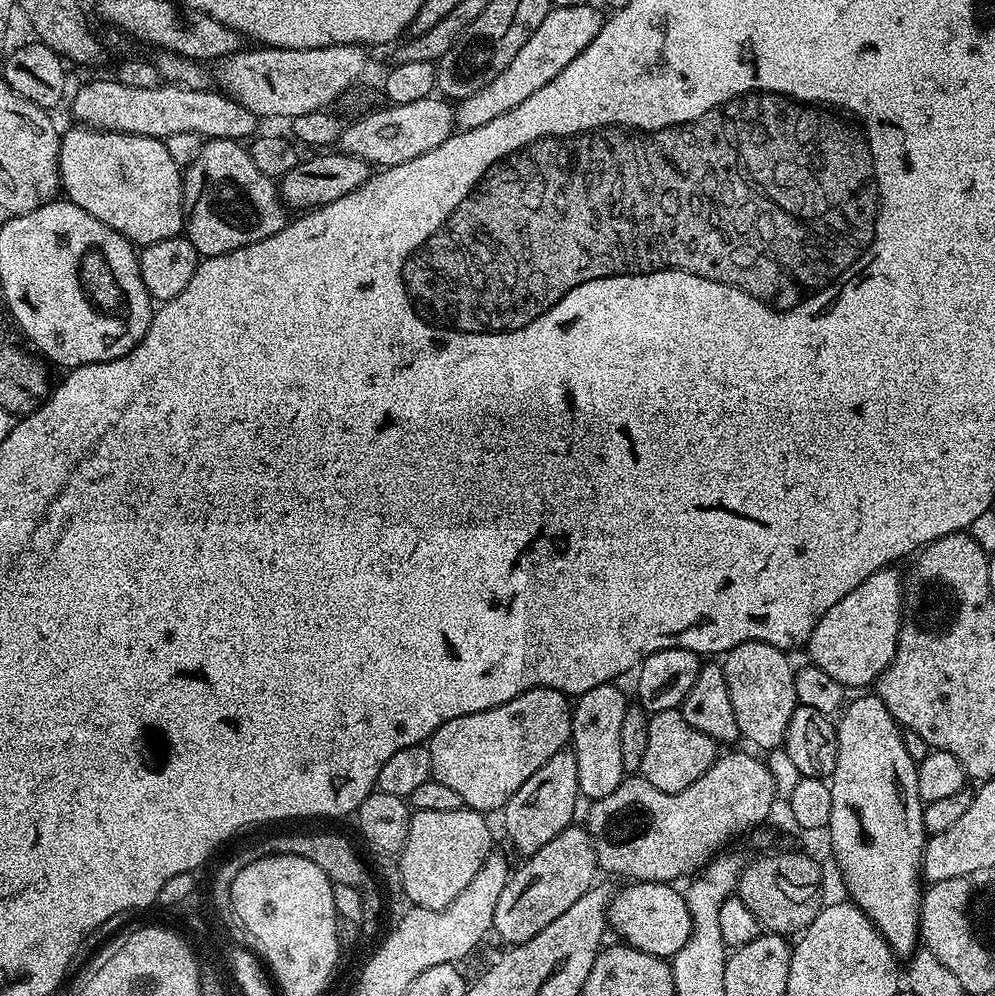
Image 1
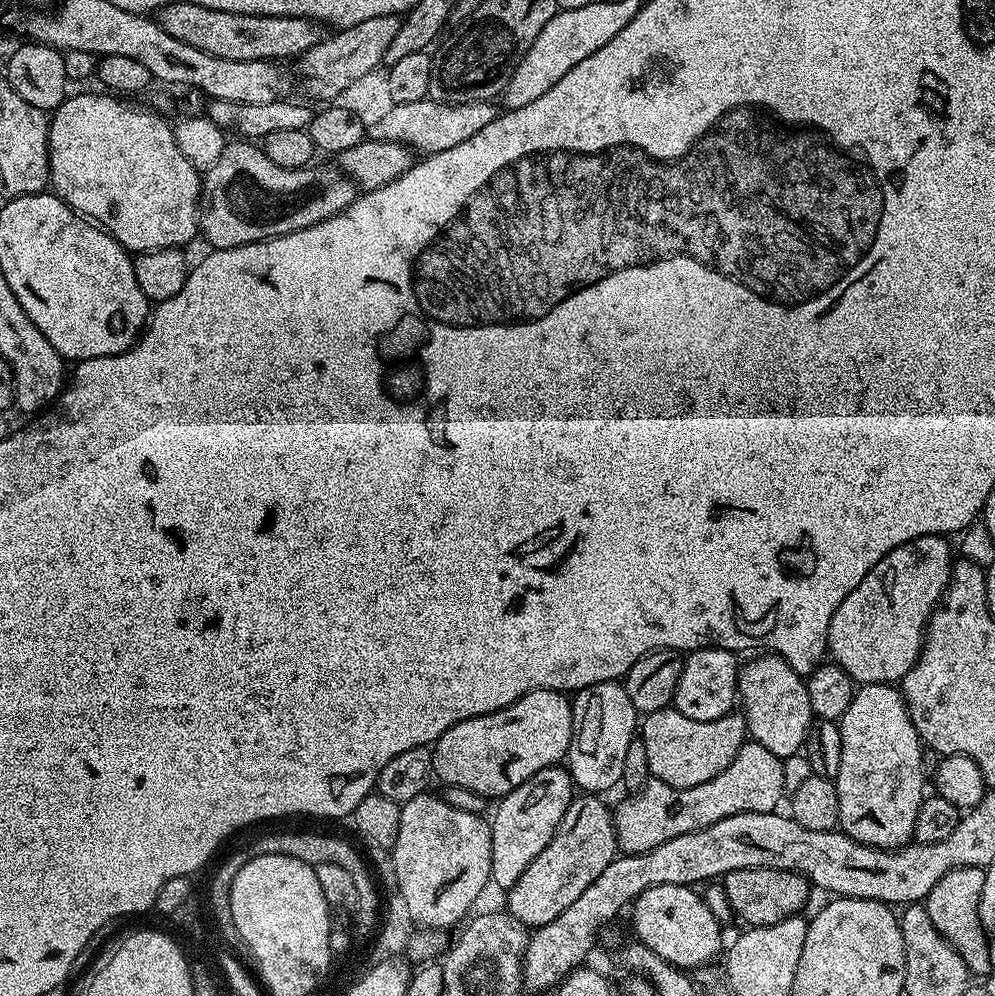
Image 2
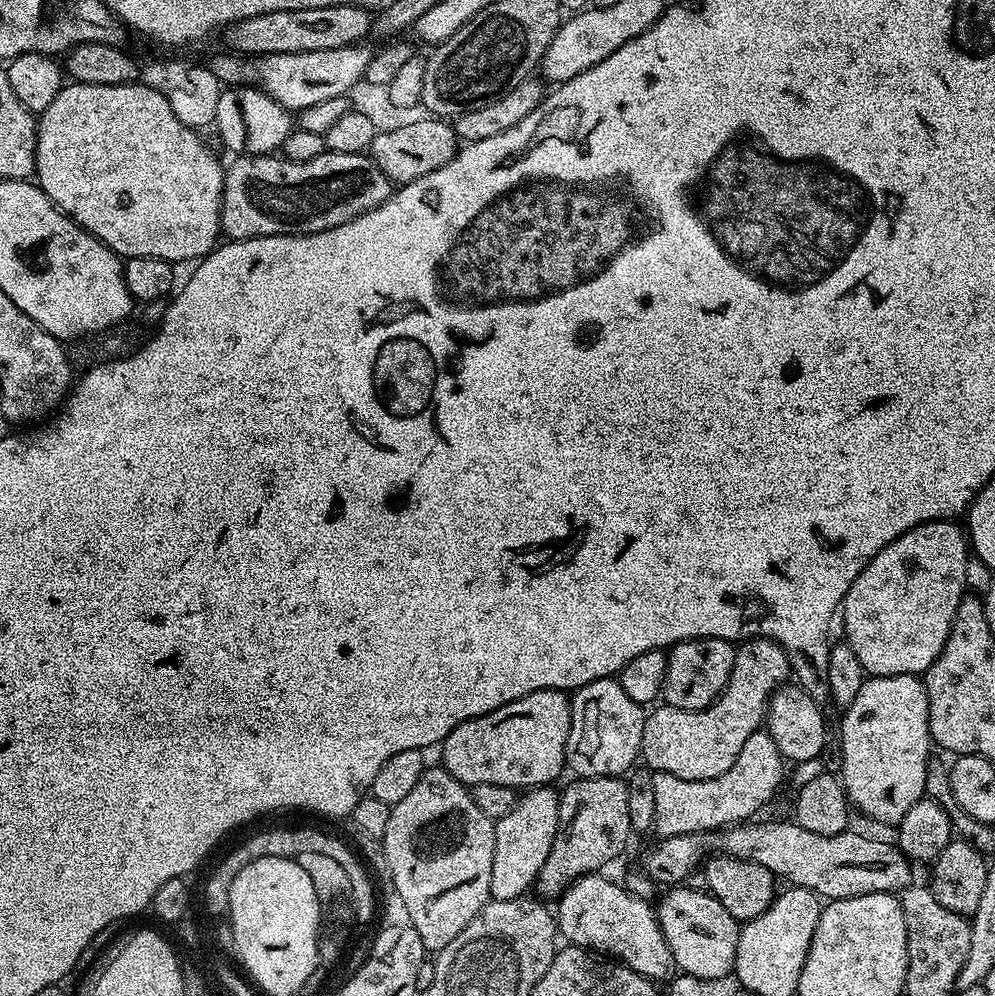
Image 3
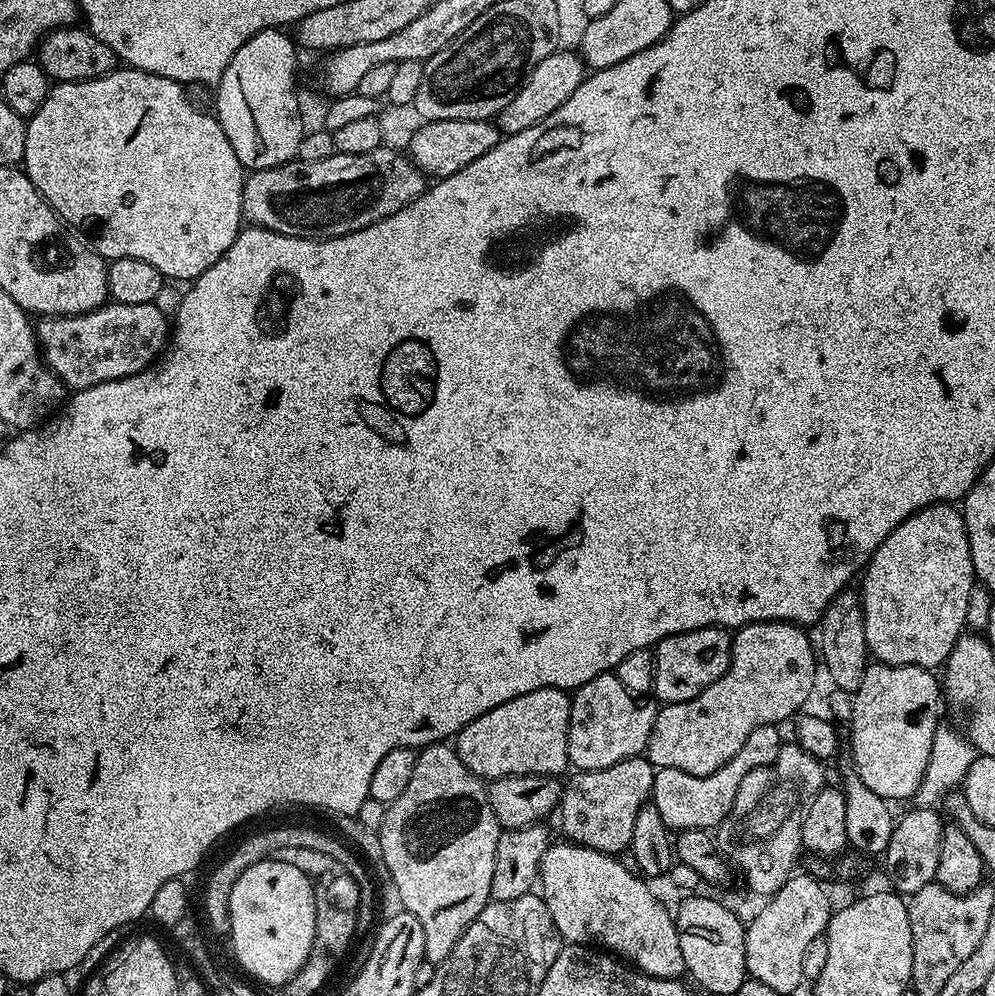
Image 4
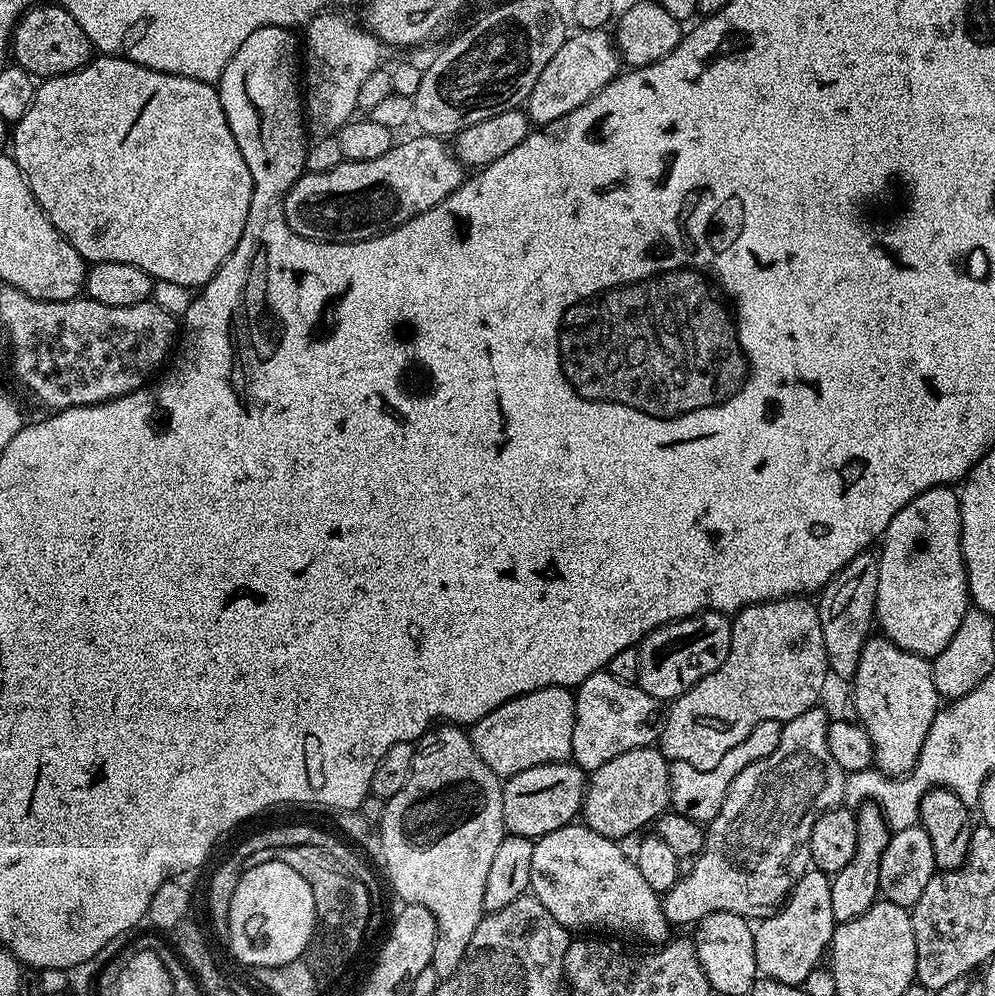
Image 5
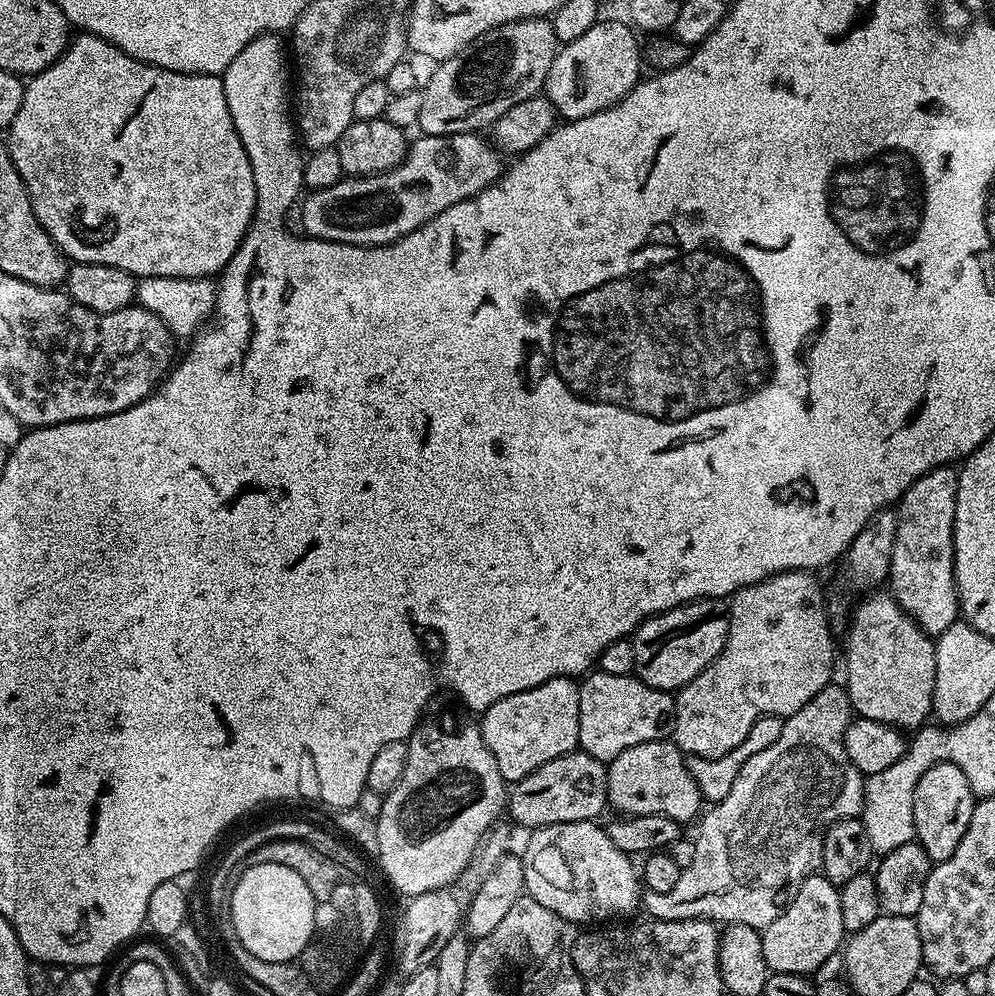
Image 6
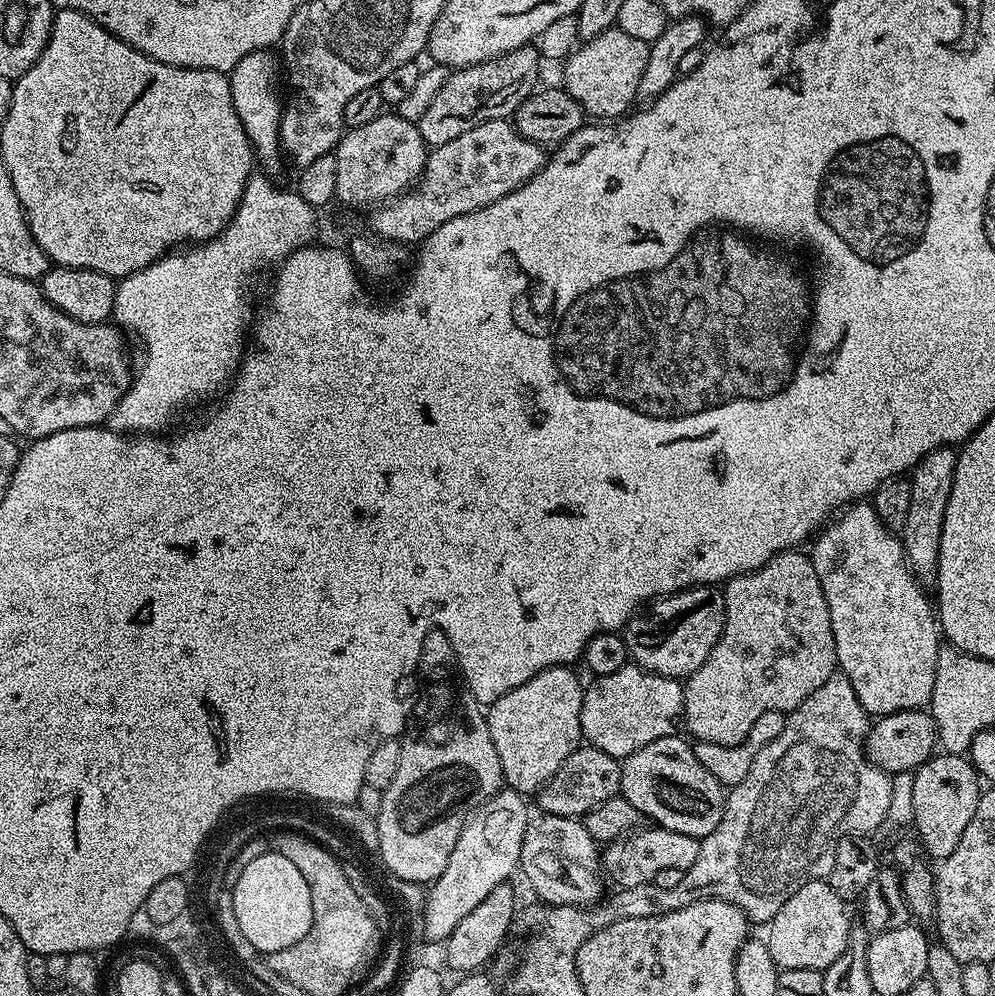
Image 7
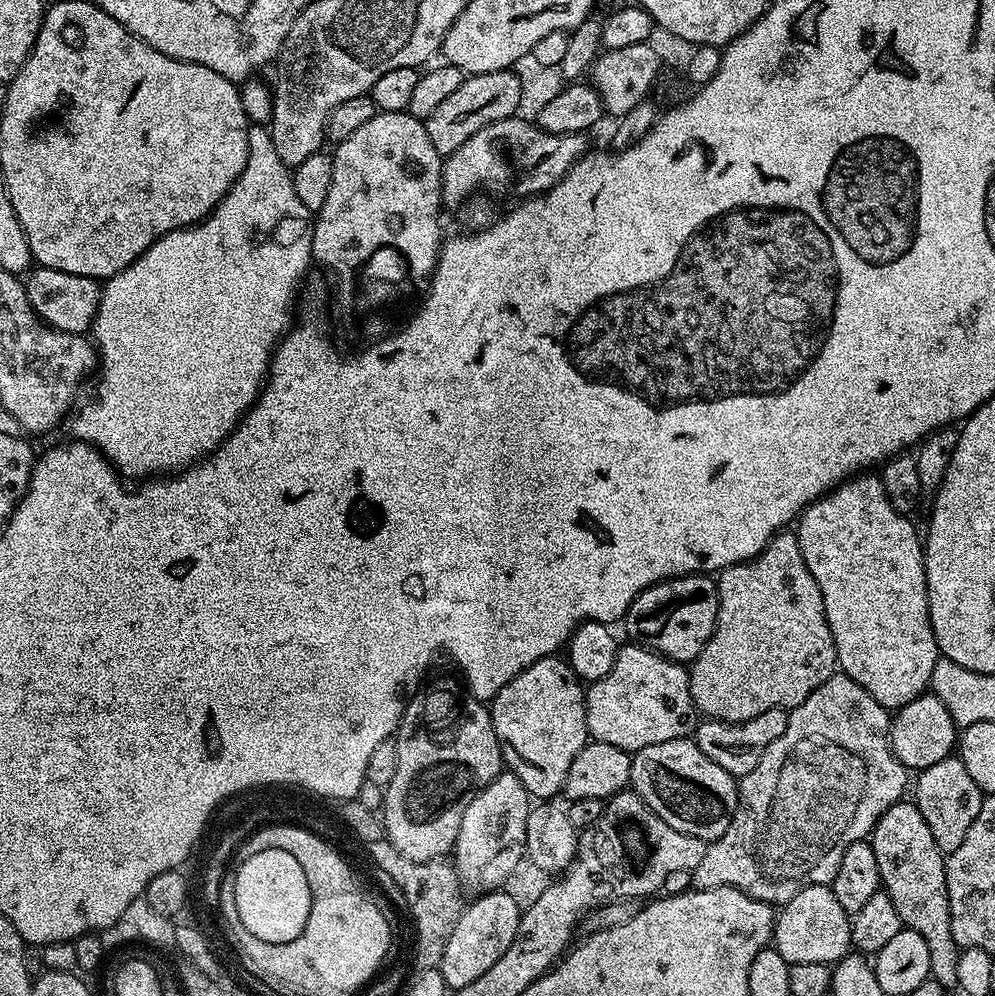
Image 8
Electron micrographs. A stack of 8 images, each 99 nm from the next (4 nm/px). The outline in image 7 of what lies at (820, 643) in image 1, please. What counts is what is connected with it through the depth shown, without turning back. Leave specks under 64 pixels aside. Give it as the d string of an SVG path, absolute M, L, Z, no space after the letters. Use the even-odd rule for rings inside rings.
M952 446L935 448L930 454L923 456L910 473L910 510L902 529L902 543L909 568L924 582L931 581L936 574L942 542L942 522L954 482L957 455L957 449Z

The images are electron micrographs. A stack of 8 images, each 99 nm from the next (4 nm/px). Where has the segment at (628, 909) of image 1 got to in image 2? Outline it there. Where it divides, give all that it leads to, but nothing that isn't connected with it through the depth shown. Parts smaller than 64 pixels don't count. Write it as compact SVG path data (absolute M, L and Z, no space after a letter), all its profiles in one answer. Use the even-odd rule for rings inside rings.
M687 884L650 886L650 890L642 890L642 894L632 901L631 912L635 939L676 968L700 968L710 963L716 955L719 957L725 947L726 939L720 933L723 931L718 918L710 914L710 906L706 906L703 895Z

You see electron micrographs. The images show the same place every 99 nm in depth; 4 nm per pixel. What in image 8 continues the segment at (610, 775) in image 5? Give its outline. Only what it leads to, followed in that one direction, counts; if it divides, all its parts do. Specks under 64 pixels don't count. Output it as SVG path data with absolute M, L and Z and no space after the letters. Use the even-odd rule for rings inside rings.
M677 738L670 742L658 742L637 752L631 753L630 788L635 792L639 803L650 811L668 828L678 830L687 836L693 836L705 842L718 839L730 826L736 813L736 804L740 801L740 789L737 777L730 775L718 762L710 762L702 750L698 750L695 739Z

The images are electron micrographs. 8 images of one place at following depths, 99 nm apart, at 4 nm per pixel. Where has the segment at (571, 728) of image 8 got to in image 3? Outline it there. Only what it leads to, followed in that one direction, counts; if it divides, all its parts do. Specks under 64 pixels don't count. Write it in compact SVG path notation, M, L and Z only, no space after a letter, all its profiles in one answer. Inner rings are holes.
M547 688L546 690L538 690L534 694L526 694L522 698L518 698L514 702L510 702L506 706L502 706L498 710L494 710L485 716L479 716L473 720L462 722L453 730L442 742L442 747L439 749L442 759L442 767L454 778L458 778L466 785L481 784L482 782L490 782L490 786L506 786L507 788L515 788L517 790L527 790L533 786L548 786L560 776L560 771L565 771L566 761L566 742L570 734L570 722L572 721L572 706L569 697L563 691L555 688Z

